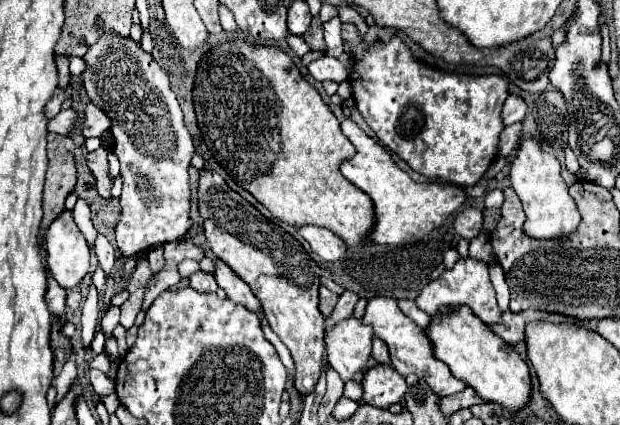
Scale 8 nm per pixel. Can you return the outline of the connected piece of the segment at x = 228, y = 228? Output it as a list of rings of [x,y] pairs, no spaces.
[[[200,170],[198,212],[204,218],[204,234],[210,250],[252,288],[266,312],[270,328],[290,350],[296,364],[296,390],[310,394],[324,368],[324,316],[318,310],[318,264],[296,238],[274,226],[250,202],[242,200],[214,170]]]

